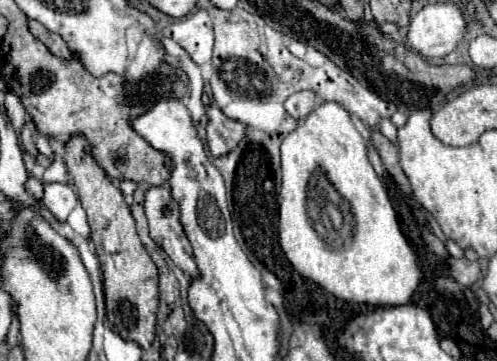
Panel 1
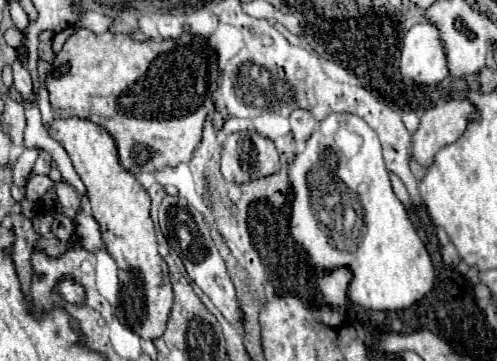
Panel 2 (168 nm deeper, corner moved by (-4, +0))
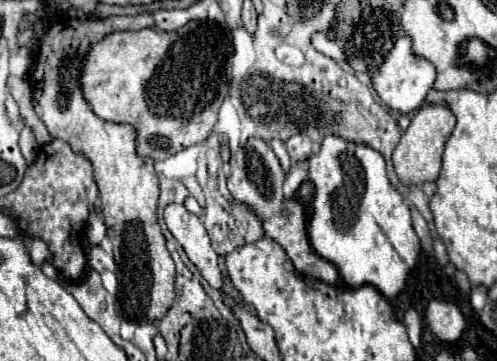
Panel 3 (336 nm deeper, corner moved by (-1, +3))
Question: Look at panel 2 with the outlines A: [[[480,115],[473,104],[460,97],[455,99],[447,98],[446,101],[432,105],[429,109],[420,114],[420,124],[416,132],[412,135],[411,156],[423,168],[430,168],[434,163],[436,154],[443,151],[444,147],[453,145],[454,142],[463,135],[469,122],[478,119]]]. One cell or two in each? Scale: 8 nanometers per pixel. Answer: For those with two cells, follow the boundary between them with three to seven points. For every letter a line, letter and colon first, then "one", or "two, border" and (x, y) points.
A: one

